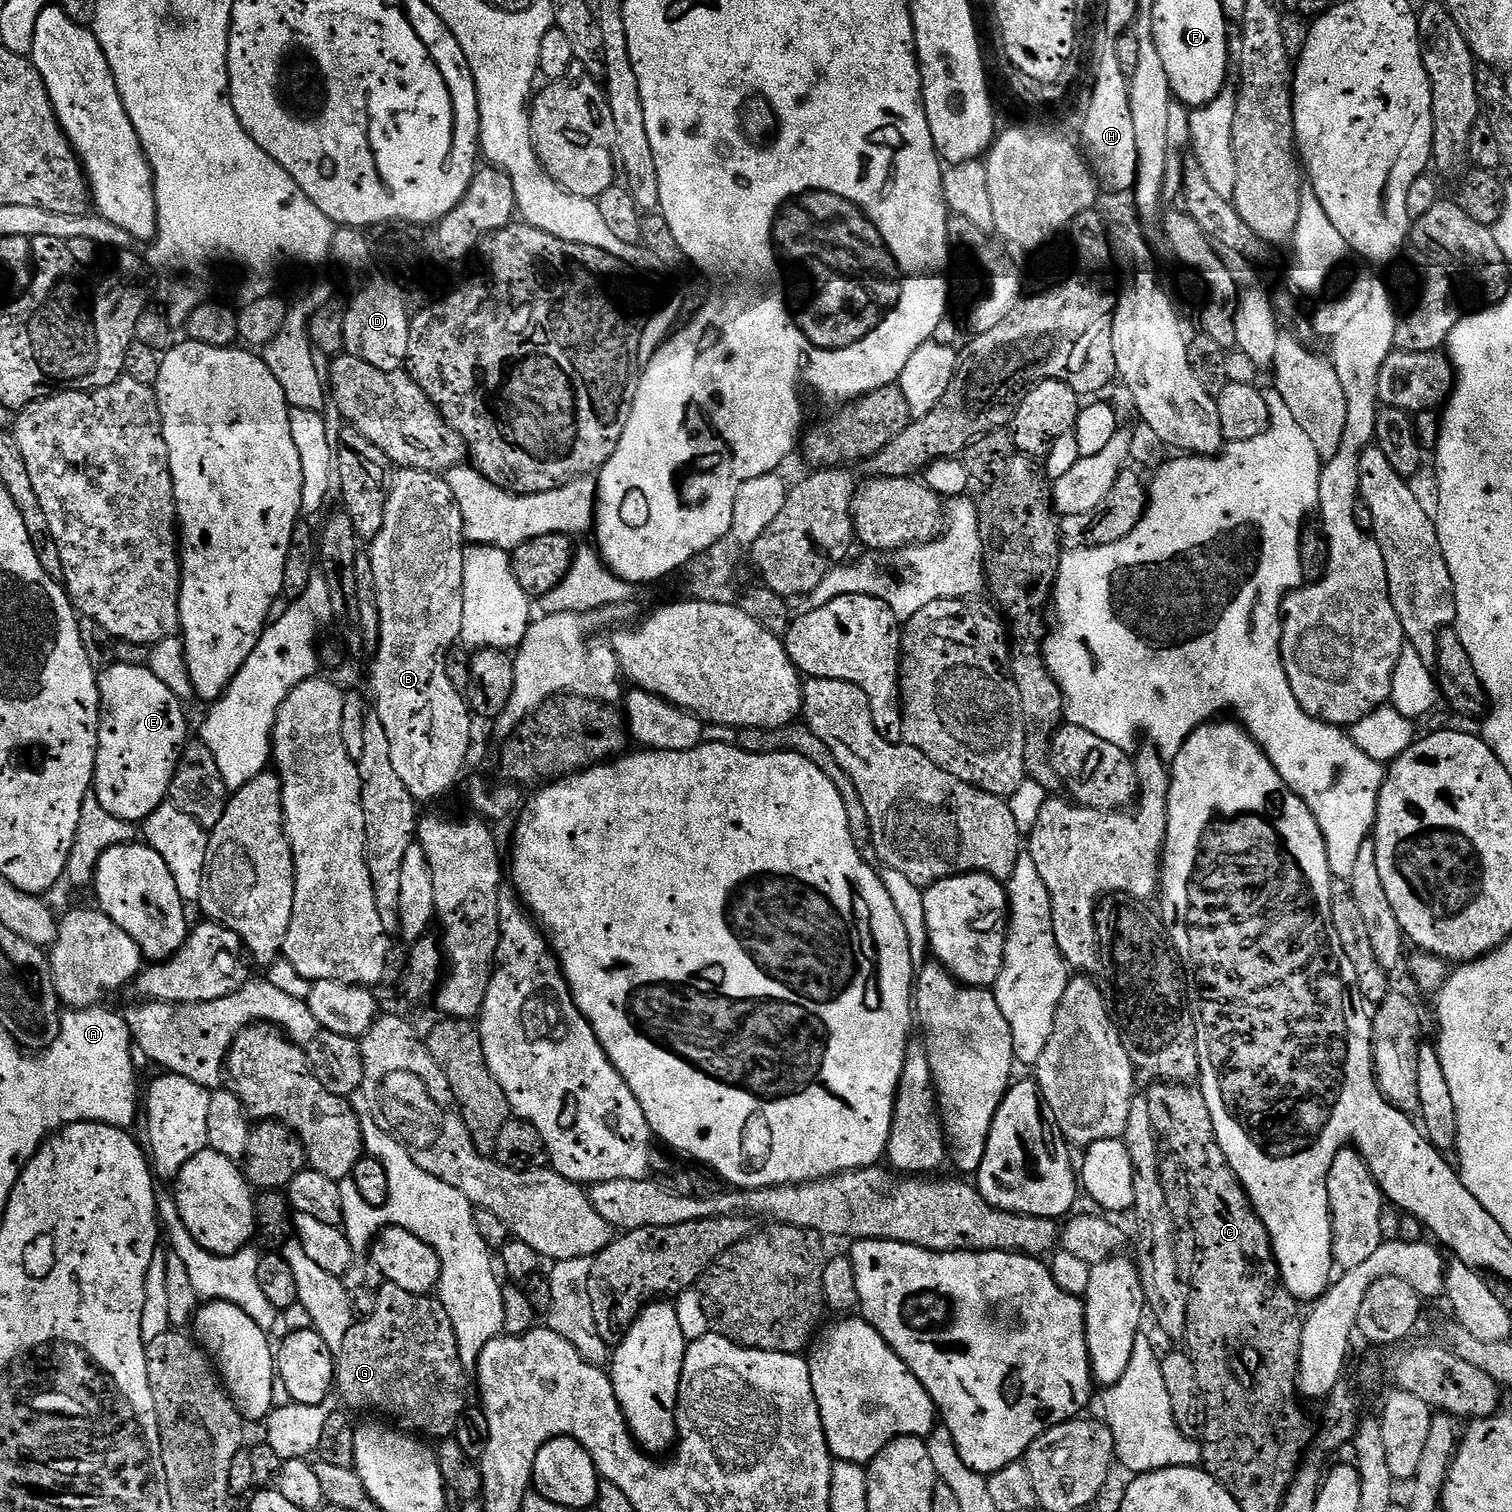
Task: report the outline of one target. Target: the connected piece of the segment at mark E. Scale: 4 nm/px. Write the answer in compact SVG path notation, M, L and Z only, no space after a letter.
M121 664L103 669L98 676L100 682L100 733L96 751L96 775L94 795L102 802L114 818L143 822L154 809L168 800L168 788L176 773L180 753L184 751L188 736L188 720L184 717L185 705L147 666Z

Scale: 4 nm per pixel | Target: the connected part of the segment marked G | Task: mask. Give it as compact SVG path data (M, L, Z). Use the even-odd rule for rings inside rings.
M390 1282L381 1285L374 1314L352 1323L342 1346L335 1349L335 1391L340 1391L349 1409L377 1408L413 1424L425 1437L451 1437L462 1410L470 1404L469 1373L462 1366L452 1316L431 1295L410 1294Z

